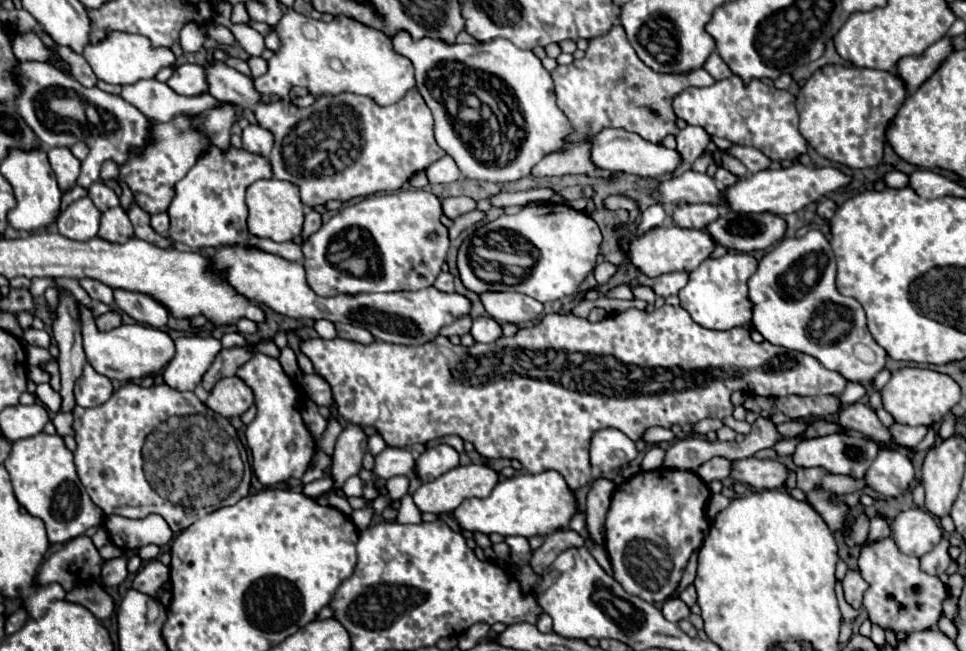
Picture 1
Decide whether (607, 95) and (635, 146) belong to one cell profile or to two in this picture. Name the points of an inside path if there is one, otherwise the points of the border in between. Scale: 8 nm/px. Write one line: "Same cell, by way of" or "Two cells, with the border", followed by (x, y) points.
Two cells, with the border (592, 150), (590, 139), (607, 128), (628, 130), (629, 132), (639, 134), (645, 140), (661, 143)

